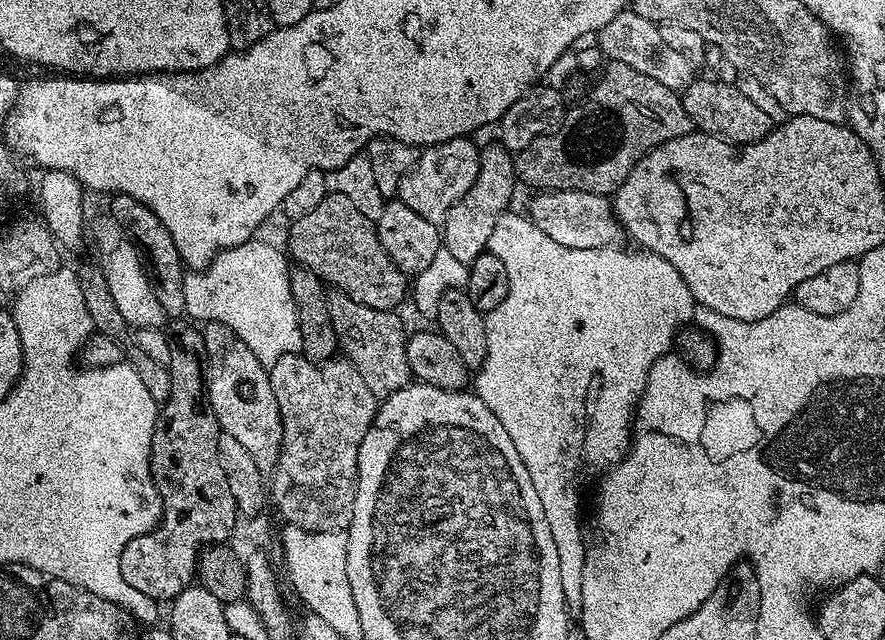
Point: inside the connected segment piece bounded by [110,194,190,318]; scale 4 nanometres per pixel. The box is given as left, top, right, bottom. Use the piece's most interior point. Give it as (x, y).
(166, 272)

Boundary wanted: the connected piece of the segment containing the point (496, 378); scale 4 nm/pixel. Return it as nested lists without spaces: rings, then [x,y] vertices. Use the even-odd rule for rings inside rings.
[[[509,210],[498,218],[494,226],[494,234],[490,234],[487,251],[492,252],[506,266],[506,274],[510,278],[510,292],[493,312],[487,313],[486,346],[488,358],[474,376],[474,392],[484,405],[489,408],[502,422],[506,434],[510,434],[510,442],[514,442],[514,450],[518,450],[518,458],[526,466],[530,474],[530,482],[534,482],[534,490],[538,490],[538,502],[542,502],[542,510],[546,514],[546,526],[550,526],[550,538],[554,538],[554,546],[558,550],[558,571],[562,574],[562,594],[569,605],[580,603],[582,594],[582,570],[584,569],[585,541],[580,541],[576,531],[580,528],[580,488],[576,479],[580,476],[580,467],[585,464],[588,468],[607,470],[614,464],[619,464],[624,453],[630,447],[630,429],[634,424],[634,409],[640,402],[644,387],[648,385],[648,375],[658,362],[658,358],[669,355],[674,341],[681,328],[691,319],[694,311],[694,301],[682,274],[666,262],[658,254],[647,250],[636,252],[619,252],[619,247],[591,248],[578,250],[562,246],[554,238],[550,238],[540,227],[533,224],[527,215],[515,216],[515,211]]]

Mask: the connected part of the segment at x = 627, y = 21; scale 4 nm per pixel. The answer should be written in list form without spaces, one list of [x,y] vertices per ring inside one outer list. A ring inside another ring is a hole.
[[[625,10],[618,15],[606,27],[601,28],[598,33],[600,48],[609,57],[609,61],[617,64],[631,66],[633,70],[639,70],[654,78],[654,82],[662,82],[662,86],[669,86],[670,89],[683,91],[694,78],[694,66],[682,54],[677,53],[666,46],[660,33],[660,25],[650,22],[639,16],[635,10]]]

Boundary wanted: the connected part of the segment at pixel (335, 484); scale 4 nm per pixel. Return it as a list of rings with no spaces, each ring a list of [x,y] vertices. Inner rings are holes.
[[[303,354],[278,358],[270,366],[274,398],[282,418],[282,446],[276,466],[270,473],[270,500],[294,528],[307,532],[338,532],[352,521],[358,474],[358,450],[362,438],[376,416],[377,397],[362,382],[362,374],[347,358],[333,358],[327,363],[310,361]]]

